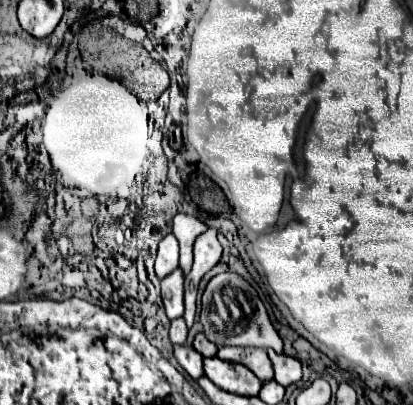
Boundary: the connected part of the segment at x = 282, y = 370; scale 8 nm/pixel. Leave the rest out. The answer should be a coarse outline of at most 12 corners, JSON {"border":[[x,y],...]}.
{"border":[[268,351],[274,379],[288,387],[302,379],[296,357]]}

